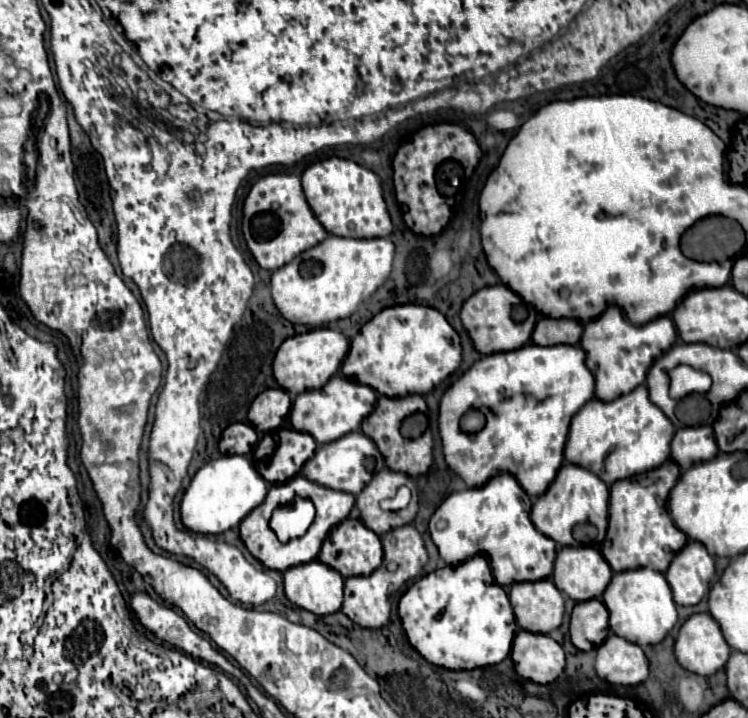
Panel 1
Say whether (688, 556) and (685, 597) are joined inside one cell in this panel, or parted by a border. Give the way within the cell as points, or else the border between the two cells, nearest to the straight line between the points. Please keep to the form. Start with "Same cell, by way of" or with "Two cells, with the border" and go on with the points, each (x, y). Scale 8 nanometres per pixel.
Same cell, by way of (676, 567), (680, 590)

